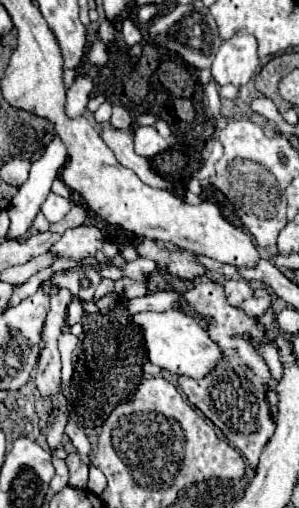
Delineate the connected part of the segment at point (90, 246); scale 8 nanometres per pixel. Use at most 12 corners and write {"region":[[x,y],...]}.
{"region":[[95,225],[67,229],[49,253],[79,261],[105,245]]}

